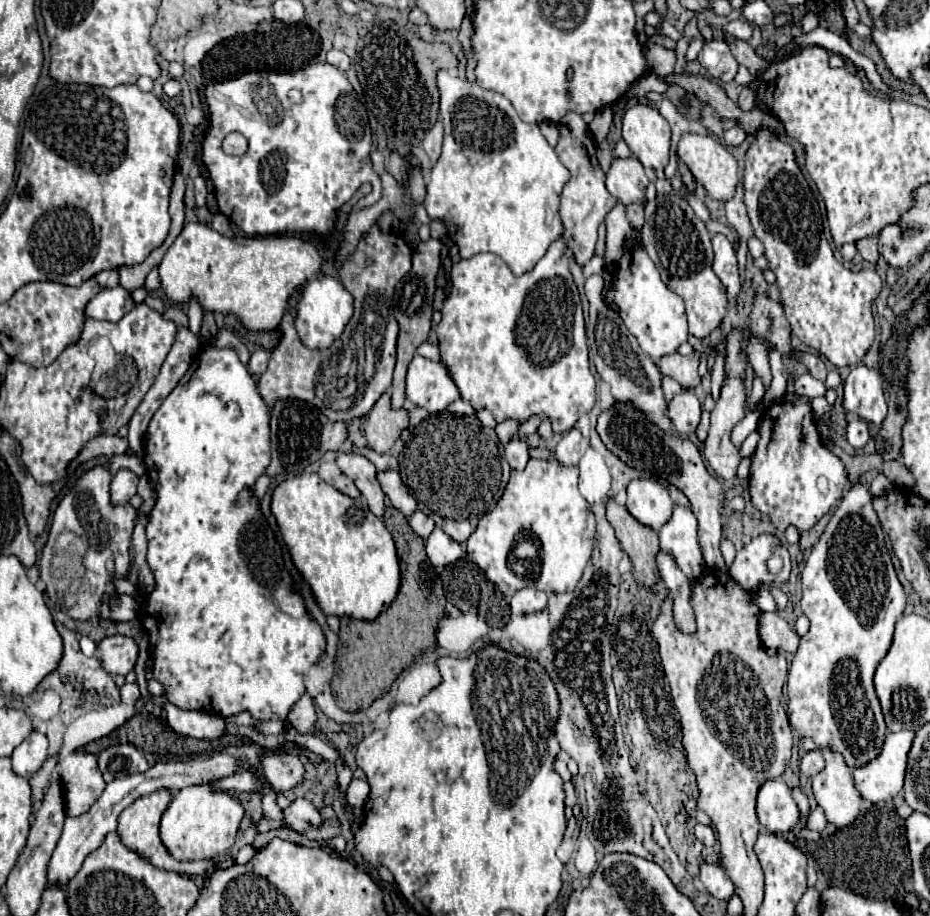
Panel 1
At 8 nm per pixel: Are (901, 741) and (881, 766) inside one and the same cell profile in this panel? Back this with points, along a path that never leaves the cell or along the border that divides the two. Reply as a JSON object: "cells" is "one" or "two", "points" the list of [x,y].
{"cells":"one","points":[[890,753]]}

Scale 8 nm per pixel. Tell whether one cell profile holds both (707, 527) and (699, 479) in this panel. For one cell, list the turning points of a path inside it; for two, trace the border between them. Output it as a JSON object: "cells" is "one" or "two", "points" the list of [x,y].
{"cells":"one","points":[[705,503]]}

